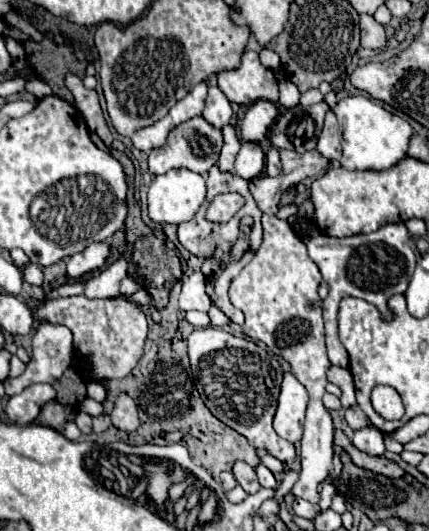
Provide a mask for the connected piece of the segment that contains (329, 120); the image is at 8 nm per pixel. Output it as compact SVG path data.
M331 91L329 95L325 95L325 101L329 105L329 111L325 115L325 127L319 135L319 141L317 141L317 151L327 157L329 161L333 159L339 159L341 157L341 129L339 129L339 123L335 119L335 113L331 111L331 107L335 105L335 93Z

